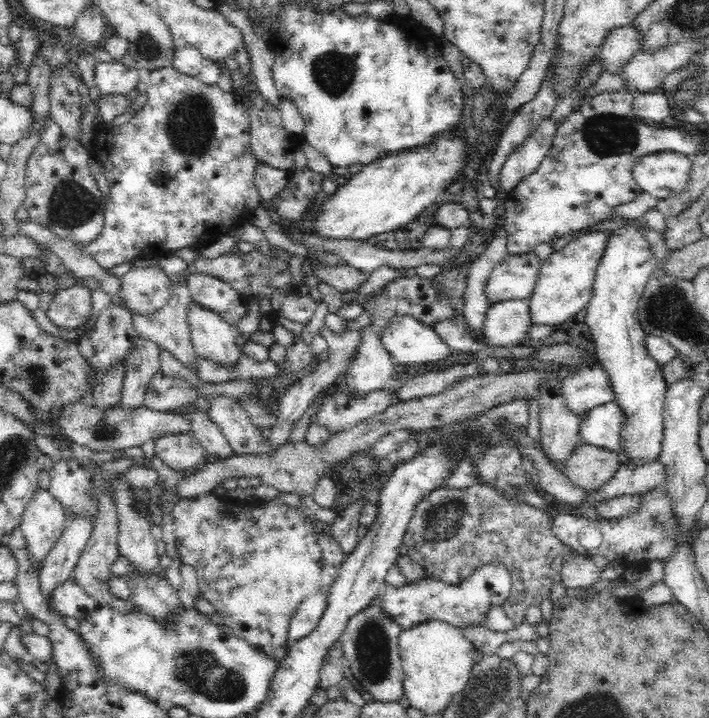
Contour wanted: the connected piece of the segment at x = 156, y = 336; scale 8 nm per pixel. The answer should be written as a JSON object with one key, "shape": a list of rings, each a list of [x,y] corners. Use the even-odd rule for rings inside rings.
{"shape":[[[186,273],[180,276],[178,283],[173,286],[173,293],[166,306],[163,306],[153,315],[132,313],[133,325],[142,338],[153,340],[159,348],[170,351],[187,370],[198,376],[197,354],[191,341],[191,332],[188,326],[189,304],[192,297],[186,283]]]}

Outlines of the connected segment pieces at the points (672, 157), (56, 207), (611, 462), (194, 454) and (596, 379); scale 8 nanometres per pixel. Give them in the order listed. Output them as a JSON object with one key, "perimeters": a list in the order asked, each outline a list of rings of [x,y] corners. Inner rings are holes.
{"perimeters":[[[[659,152],[639,158],[633,166],[635,181],[652,197],[668,199],[686,189],[692,158],[676,152]]],[[[47,124],[26,162],[25,197],[21,205],[28,211],[30,220],[60,238],[81,244],[94,240],[105,222],[105,199],[90,173],[90,156],[91,151],[82,147],[80,141],[66,142],[57,126]]],[[[584,443],[566,461],[564,473],[577,487],[595,493],[615,475],[619,462],[614,452]]],[[[192,432],[165,435],[155,440],[155,456],[176,471],[192,471],[207,460],[207,453]]],[[[598,364],[569,375],[564,380],[562,391],[568,409],[578,416],[616,398],[608,373]]]]}

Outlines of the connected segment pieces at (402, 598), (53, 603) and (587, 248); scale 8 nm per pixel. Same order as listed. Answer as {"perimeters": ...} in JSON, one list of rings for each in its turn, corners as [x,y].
{"perimeters":[[[[484,565],[476,569],[464,582],[448,584],[436,579],[422,579],[400,588],[384,585],[378,597],[382,610],[403,630],[420,623],[438,620],[458,629],[468,626],[487,628],[487,612],[492,606],[501,606],[510,594],[512,579],[504,565]]],[[[73,577],[62,582],[62,584],[58,584],[50,592],[49,605],[61,616],[73,616],[79,620],[85,619],[98,607],[92,596]]],[[[601,230],[580,234],[562,249],[554,250],[546,260],[541,261],[534,290],[528,298],[531,325],[555,327],[572,318],[574,314],[578,314],[580,310],[587,308],[593,292],[596,268],[600,262],[600,256],[604,252],[606,238],[608,238],[608,233]]]]}

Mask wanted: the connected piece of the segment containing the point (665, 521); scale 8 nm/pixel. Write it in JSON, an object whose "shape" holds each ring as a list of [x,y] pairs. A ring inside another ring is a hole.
{"shape":[[[662,483],[646,494],[641,494],[641,505],[636,512],[618,519],[608,519],[605,522],[578,517],[568,513],[560,513],[553,520],[553,532],[565,545],[572,547],[578,555],[590,557],[600,554],[607,561],[616,561],[625,566],[630,562],[642,560],[665,561],[674,552],[677,522],[672,515],[672,505],[667,493],[666,483]]]}

